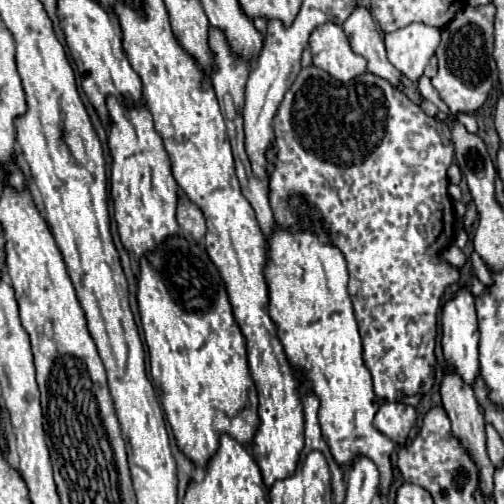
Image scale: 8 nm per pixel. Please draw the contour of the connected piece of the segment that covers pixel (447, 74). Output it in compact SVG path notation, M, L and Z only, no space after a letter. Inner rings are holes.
M492 4L466 6L466 10L458 10L458 14L440 30L442 40L436 50L438 74L432 78L432 86L452 114L478 110L486 102L494 80L498 80L498 68L492 58L494 12L496 8Z

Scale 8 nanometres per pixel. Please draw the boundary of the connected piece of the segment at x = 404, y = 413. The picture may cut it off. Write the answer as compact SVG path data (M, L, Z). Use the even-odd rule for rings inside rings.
M386 402L374 416L374 428L394 440L398 446L406 444L408 430L416 424L416 408L402 402Z

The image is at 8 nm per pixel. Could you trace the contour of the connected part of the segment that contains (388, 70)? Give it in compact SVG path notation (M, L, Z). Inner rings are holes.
M356 6L356 10L348 16L342 28L350 40L352 50L368 60L368 72L388 80L394 88L404 92L404 86L400 82L402 74L388 62L382 32L378 30L370 12L362 6Z

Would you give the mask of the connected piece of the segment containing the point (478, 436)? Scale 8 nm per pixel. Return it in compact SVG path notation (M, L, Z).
M444 368L444 378L442 378L442 384L440 384L440 396L442 396L442 406L444 410L448 412L450 420L452 420L452 432L454 436L464 444L464 448L468 450L468 454L474 458L474 462L480 466L480 490L484 494L492 494L492 476L494 476L494 466L486 454L486 434L484 434L484 414L476 402L476 396L474 396L474 390L470 384L462 382L462 378L456 374L456 372L448 372Z

